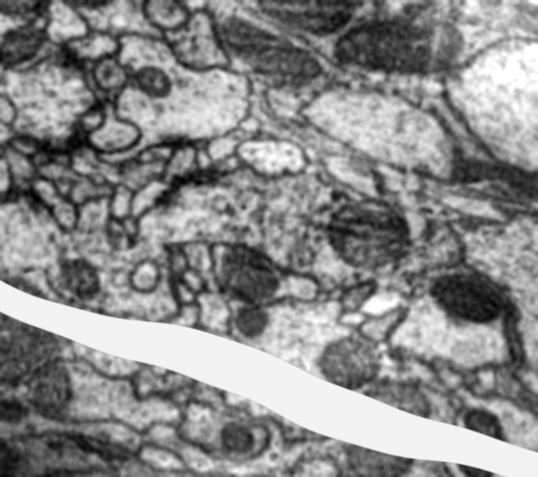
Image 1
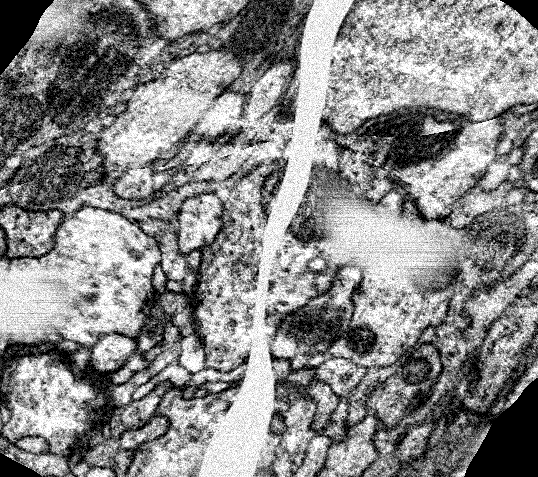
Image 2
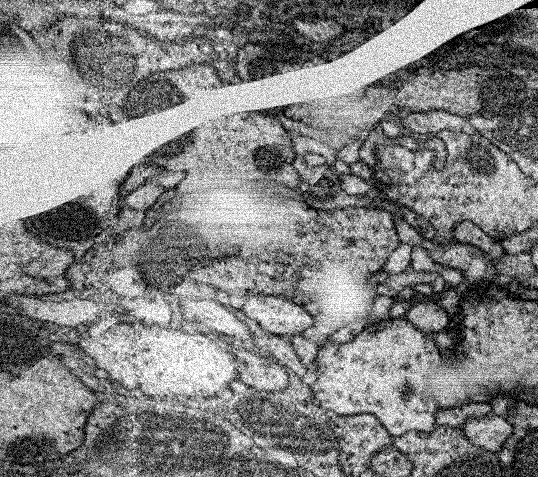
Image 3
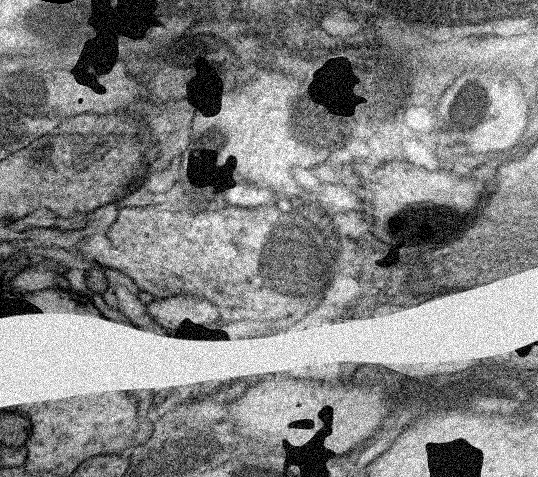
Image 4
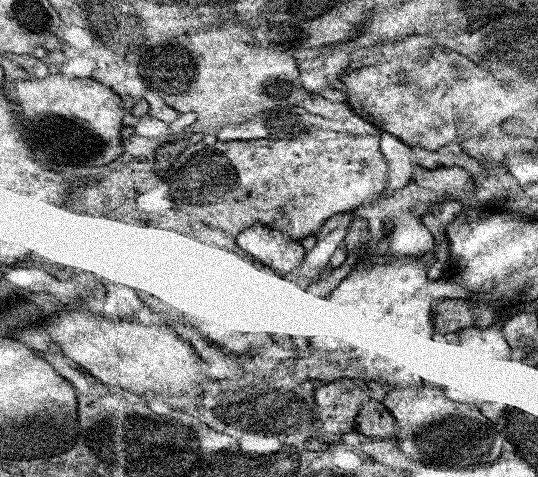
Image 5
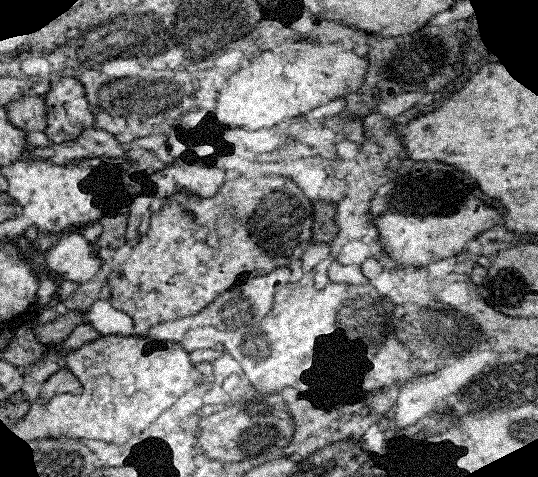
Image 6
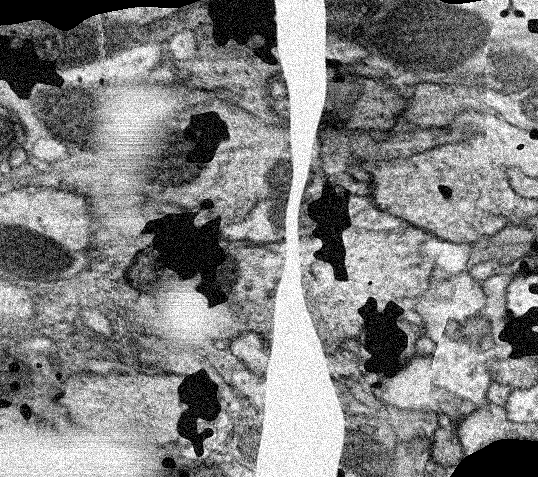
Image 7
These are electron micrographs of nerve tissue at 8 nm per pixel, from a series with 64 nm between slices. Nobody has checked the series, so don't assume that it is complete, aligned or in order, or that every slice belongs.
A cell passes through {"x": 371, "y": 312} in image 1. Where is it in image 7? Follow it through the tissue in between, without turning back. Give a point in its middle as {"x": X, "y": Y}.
{"x": 137, "y": 220}

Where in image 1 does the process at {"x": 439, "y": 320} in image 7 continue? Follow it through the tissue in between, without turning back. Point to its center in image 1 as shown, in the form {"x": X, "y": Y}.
{"x": 114, "y": 134}

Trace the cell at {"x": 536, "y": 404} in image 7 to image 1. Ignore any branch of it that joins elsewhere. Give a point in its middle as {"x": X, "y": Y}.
{"x": 63, "y": 21}

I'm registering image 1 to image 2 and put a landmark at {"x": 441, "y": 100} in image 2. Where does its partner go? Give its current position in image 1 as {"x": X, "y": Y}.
{"x": 532, "y": 330}

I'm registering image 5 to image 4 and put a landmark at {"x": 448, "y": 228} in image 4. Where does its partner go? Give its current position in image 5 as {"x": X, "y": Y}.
{"x": 47, "y": 143}

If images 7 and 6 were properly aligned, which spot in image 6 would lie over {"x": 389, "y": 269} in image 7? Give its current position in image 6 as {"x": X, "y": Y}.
{"x": 142, "y": 293}

